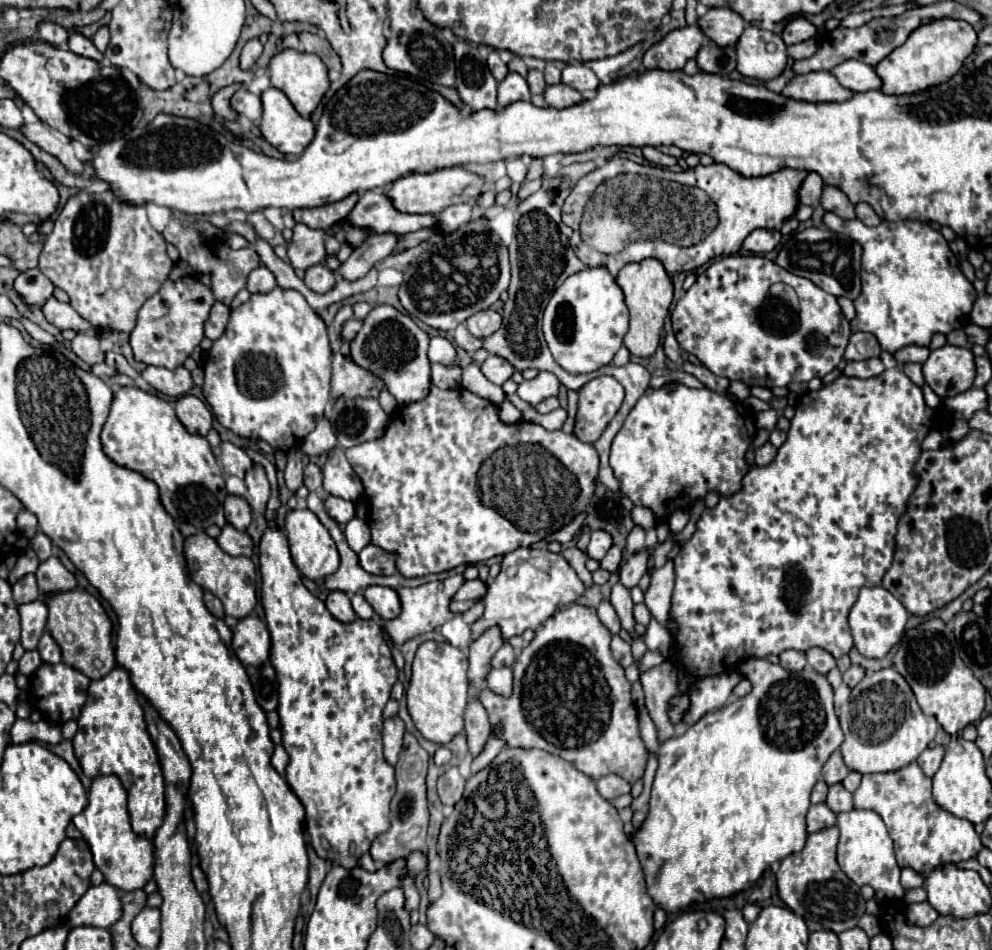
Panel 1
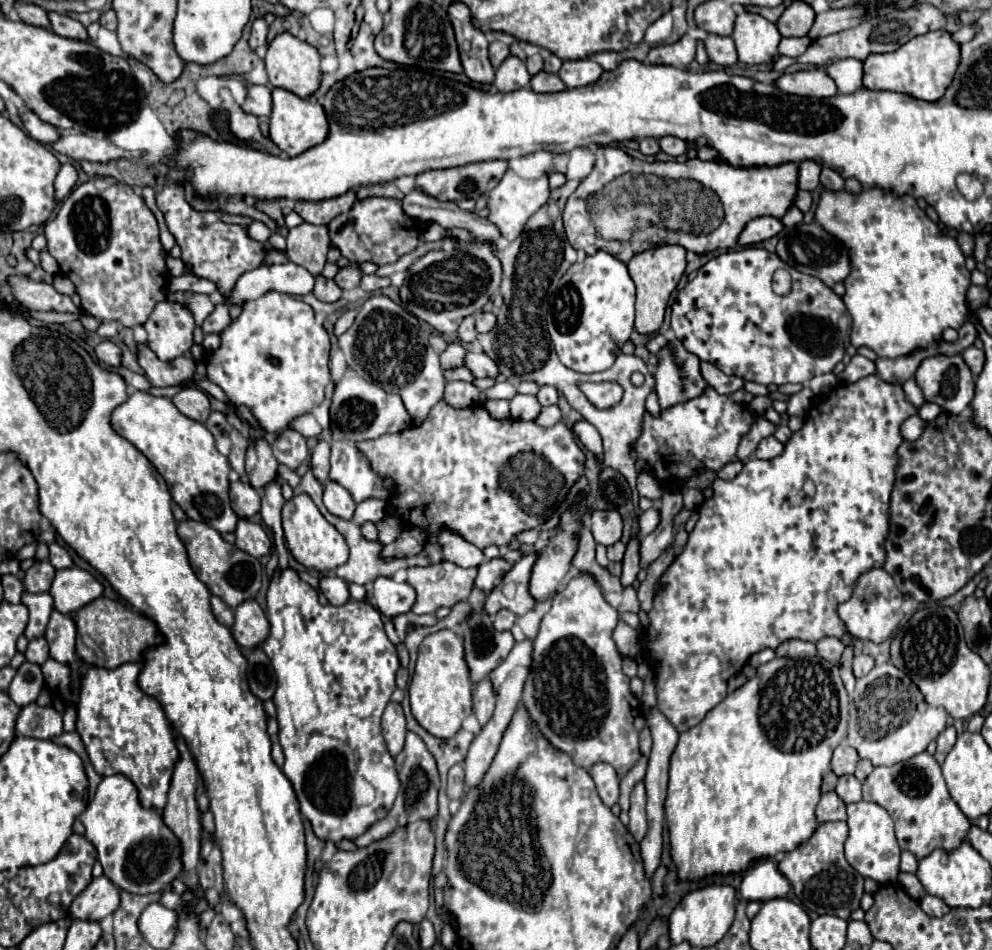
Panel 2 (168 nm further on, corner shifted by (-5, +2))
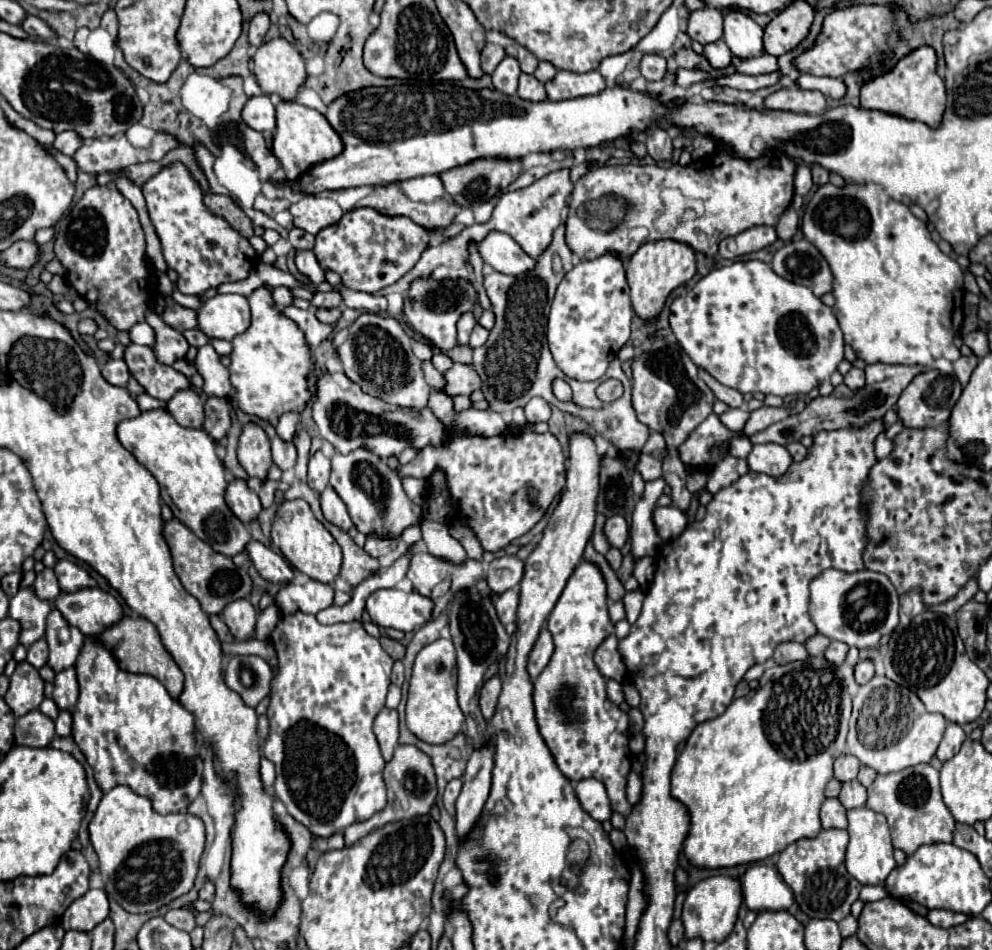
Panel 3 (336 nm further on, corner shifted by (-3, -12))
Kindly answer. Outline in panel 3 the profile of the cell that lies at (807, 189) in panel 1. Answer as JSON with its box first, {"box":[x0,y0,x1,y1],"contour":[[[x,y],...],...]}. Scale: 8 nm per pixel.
{"box":[795,166,813,196],"contour":[[[799,166],[795,172],[795,192],[799,196],[807,196],[809,190],[813,188],[813,180],[811,180],[811,170],[807,166]]]}

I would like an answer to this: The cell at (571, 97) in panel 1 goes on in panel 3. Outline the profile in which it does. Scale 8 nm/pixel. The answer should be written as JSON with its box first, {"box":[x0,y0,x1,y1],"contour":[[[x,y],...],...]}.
{"box":[517,74,549,102],"contour":[[[521,74],[517,94],[519,94],[519,98],[529,100],[529,102],[549,100],[549,98],[547,98],[547,92],[545,92],[545,86],[543,86],[535,76],[529,76],[529,74]]]}

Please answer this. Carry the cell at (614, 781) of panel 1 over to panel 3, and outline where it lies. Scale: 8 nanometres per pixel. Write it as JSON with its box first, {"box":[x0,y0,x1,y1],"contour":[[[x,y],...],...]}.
{"box":[575,778,613,822],"contour":[[[587,778],[587,780],[581,780],[575,790],[581,806],[591,818],[595,818],[597,822],[611,818],[613,810],[611,810],[611,802],[603,782],[599,782],[597,778]]]}

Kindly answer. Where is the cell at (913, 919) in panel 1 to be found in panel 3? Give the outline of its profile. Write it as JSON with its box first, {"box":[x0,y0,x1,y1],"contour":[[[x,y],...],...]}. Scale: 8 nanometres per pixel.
{"box":[927,910,969,928],"contour":[[[929,910],[927,912],[927,920],[933,926],[939,926],[939,928],[951,928],[951,926],[963,924],[967,918],[969,916],[965,916],[965,914],[955,914],[955,912],[949,912],[949,910]]]}

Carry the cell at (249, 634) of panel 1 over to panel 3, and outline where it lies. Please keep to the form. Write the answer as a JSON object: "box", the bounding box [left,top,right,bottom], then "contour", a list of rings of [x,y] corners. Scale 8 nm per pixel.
{"box":[221,600,257,640],"contour":[[[239,600],[239,602],[231,602],[231,606],[227,606],[227,610],[223,610],[221,618],[225,620],[225,624],[229,626],[231,634],[235,636],[235,640],[251,640],[255,634],[255,622],[257,622],[257,612],[251,606],[249,600]]]}

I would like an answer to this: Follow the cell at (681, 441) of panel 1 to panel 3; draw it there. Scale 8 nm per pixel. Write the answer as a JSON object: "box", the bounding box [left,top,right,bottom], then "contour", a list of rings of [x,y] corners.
{"box":[677,414,745,470],"contour":[[[709,414],[677,448],[681,462],[689,470],[711,470],[719,460],[727,456],[729,440],[735,436],[745,436],[743,432],[733,432],[719,420],[717,414]]]}

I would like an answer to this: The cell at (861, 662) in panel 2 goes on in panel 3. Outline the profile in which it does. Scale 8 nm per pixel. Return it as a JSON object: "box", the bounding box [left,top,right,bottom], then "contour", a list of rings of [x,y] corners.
{"box":[855,660,873,684],"contour":[[[861,660],[857,666],[855,666],[855,680],[857,684],[867,684],[871,678],[873,678],[873,662],[871,660]]]}

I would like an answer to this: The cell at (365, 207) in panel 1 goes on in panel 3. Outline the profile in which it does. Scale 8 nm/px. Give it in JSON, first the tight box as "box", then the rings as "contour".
{"box":[479,232,535,276],"contour":[[[503,232],[487,234],[487,238],[479,242],[479,254],[485,264],[503,274],[515,276],[535,268],[535,260],[523,254],[523,250],[519,250],[519,244]]]}

